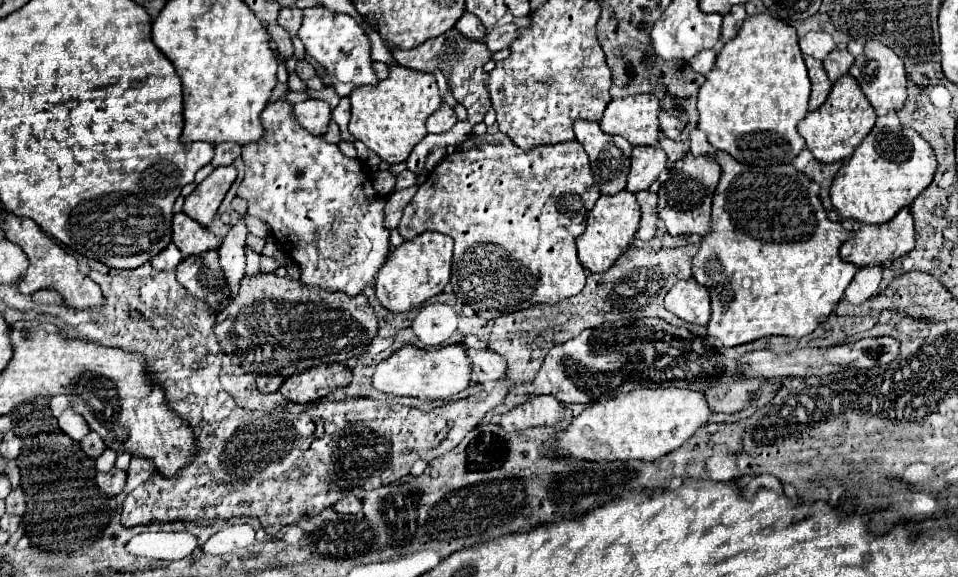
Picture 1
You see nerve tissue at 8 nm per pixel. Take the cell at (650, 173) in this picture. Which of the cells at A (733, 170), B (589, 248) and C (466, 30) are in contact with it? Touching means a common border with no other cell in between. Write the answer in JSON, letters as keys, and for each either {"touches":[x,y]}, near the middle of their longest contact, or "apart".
{"A":"apart","B":{"touches":[630,191]},"C":"apart"}

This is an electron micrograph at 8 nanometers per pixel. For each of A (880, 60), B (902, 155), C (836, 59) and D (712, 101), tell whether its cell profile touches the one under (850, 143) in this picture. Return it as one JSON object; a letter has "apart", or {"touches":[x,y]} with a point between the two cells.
{"A":{"touches":[863,93]},"B":{"touches":[859,144]},"C":{"touches":[840,77]},"D":{"touches":[799,132]}}

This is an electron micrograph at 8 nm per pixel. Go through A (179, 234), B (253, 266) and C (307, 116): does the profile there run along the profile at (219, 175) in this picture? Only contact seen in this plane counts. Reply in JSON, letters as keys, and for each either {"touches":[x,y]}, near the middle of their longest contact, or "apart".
{"A":{"touches":[194,219]},"B":"apart","C":"apart"}

